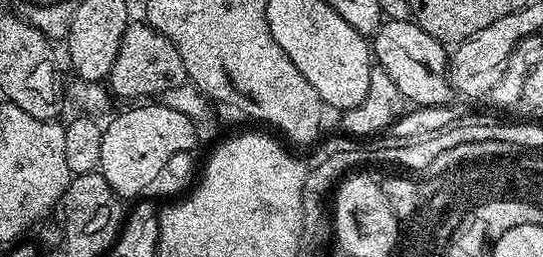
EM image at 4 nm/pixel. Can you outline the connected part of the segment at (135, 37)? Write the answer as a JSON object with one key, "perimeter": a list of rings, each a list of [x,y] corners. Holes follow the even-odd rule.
{"perimeter":[[[141,21],[128,23],[121,38],[117,61],[107,79],[110,93],[125,98],[127,102],[147,100],[162,96],[171,89],[182,87],[187,80],[187,71],[177,48],[150,24]],[[137,98],[136,100],[133,100]]]}

